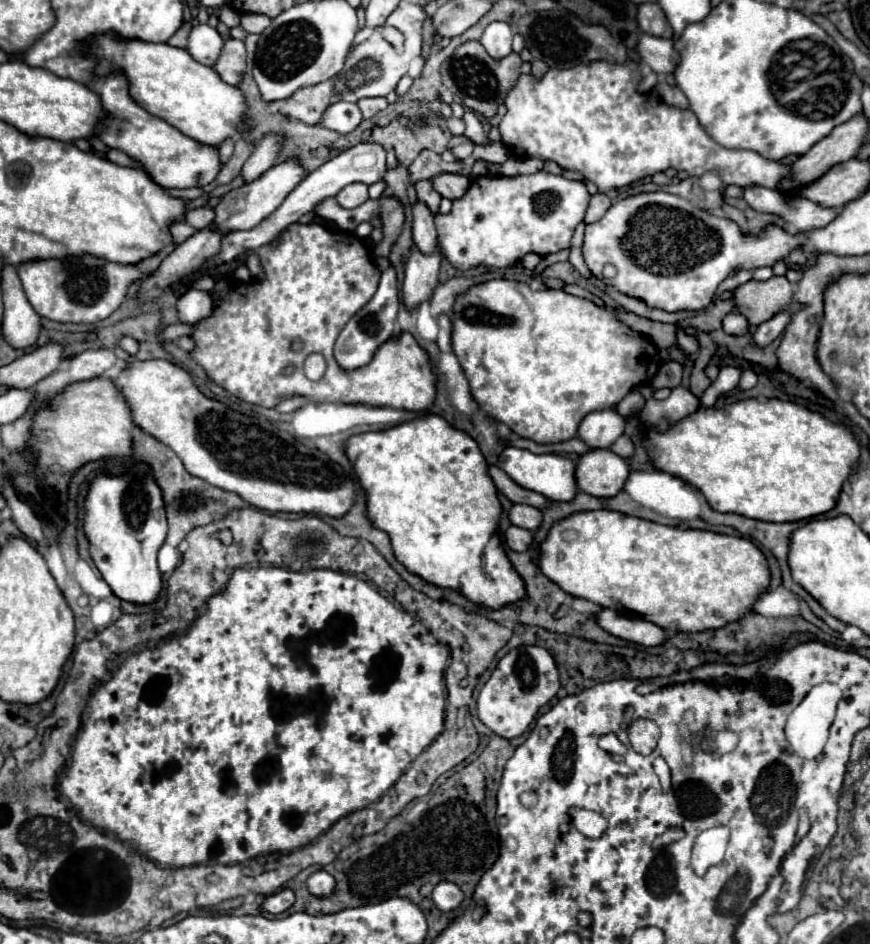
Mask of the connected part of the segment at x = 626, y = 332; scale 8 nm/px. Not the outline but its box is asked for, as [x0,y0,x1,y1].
[452,280,660,444]

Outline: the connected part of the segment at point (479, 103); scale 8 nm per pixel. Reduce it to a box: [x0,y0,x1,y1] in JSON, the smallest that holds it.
[440,40,522,118]

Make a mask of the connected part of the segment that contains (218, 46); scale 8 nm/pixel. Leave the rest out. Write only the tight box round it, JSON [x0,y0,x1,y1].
[186,24,224,66]

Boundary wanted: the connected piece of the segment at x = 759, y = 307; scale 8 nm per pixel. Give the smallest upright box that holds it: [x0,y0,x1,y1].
[732,276,794,326]

